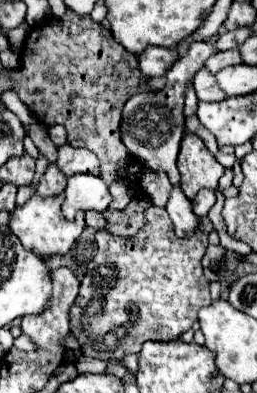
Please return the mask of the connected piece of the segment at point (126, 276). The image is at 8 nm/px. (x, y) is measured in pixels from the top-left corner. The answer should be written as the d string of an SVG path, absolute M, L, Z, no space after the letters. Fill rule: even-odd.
M150 205L146 209L146 223L134 237L112 235L106 229L96 233L98 251L94 259L88 263L86 275L80 285L80 293L70 309L72 333L78 339L82 353L94 359L122 359L128 353L138 353L146 341L170 341L180 337L184 331L192 327L196 321L196 313L200 307L210 305L210 281L204 279L202 273L202 257L208 247L208 233L212 231L212 223L208 217L200 219L198 229L188 237L180 239L172 231L172 221L162 207Z

